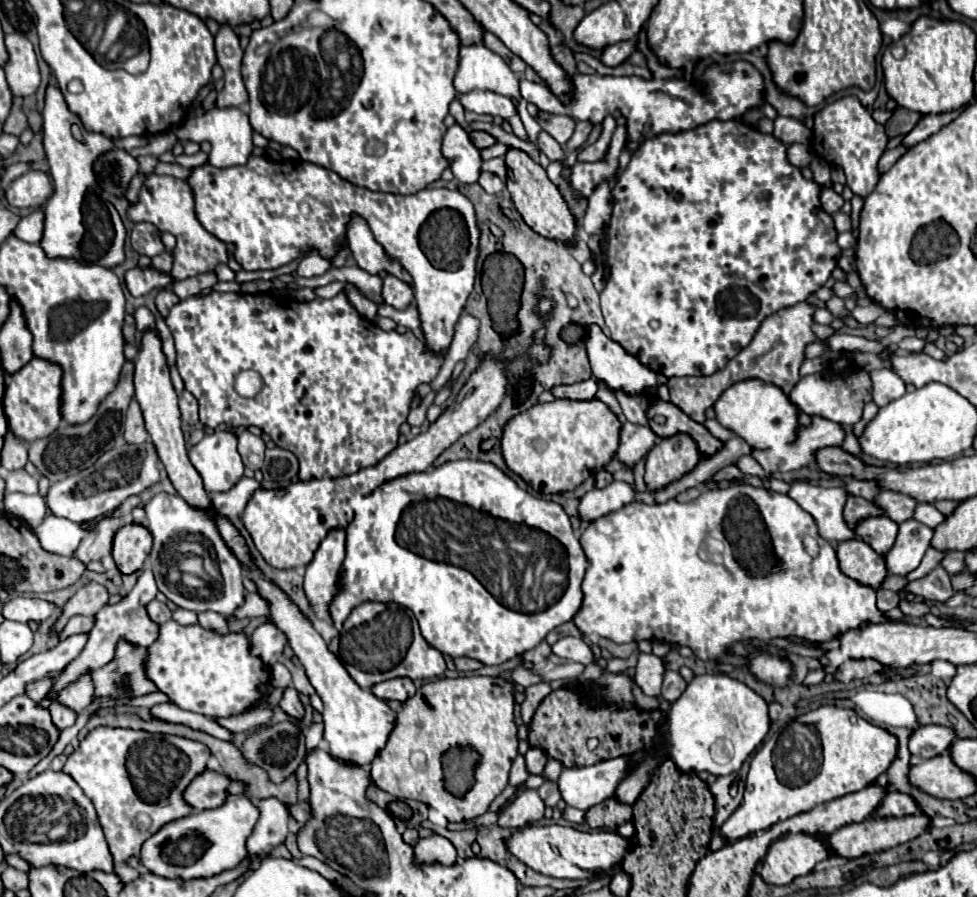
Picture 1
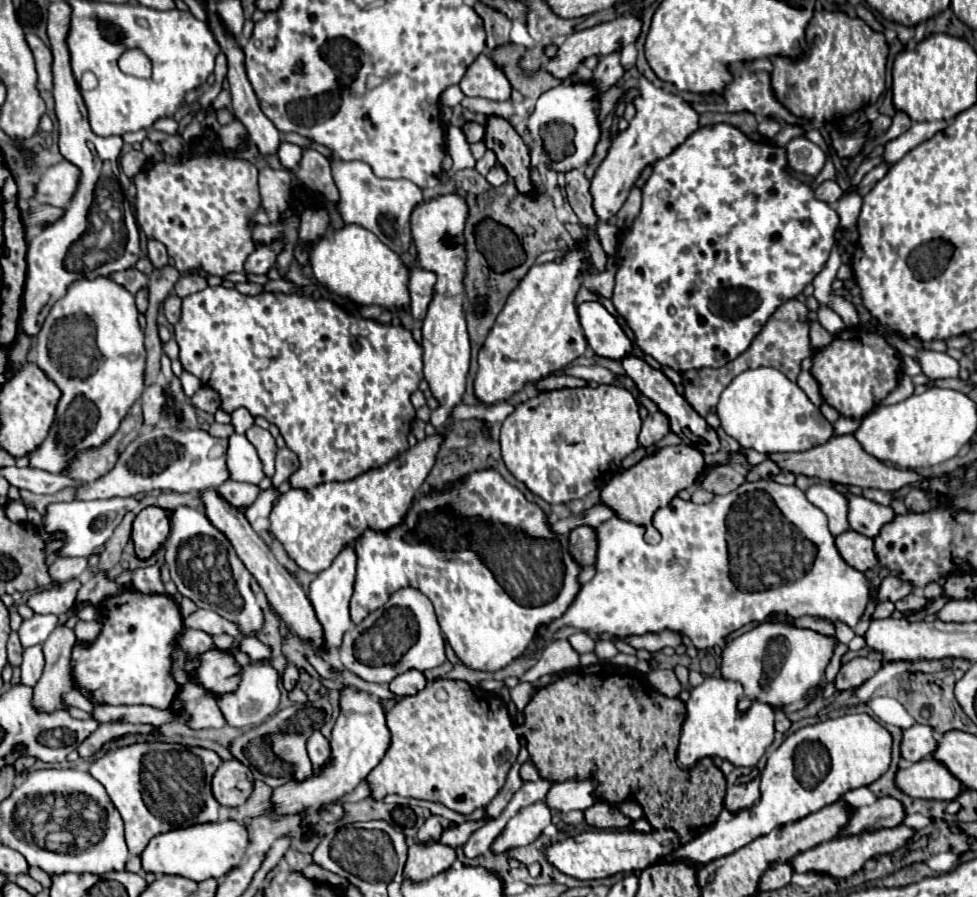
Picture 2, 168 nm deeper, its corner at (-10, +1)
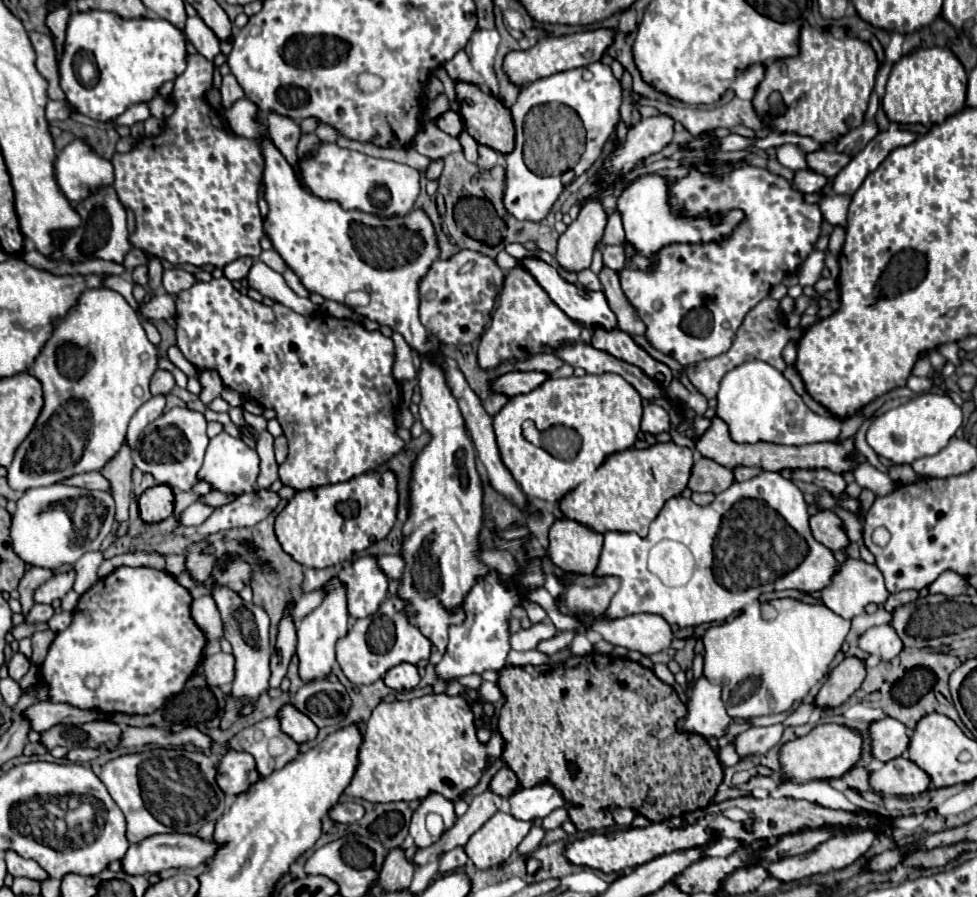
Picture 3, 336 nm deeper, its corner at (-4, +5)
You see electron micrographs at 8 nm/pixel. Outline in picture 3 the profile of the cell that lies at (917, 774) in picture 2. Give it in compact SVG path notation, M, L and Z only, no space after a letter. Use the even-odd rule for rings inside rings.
M906 755L886 761L882 769L870 773L870 787L882 795L920 795L930 779Z

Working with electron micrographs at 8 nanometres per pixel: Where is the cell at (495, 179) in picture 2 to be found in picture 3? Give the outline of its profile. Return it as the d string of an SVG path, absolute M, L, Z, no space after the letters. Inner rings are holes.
M480 145L478 147L478 153L480 153L480 157L478 157L476 165L480 169L488 169L488 167L494 167L496 165L496 159L498 159L498 151L496 149L486 147L486 145Z

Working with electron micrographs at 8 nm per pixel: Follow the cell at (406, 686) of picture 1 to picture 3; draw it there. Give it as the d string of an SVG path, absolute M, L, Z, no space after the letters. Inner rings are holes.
M400 663L392 669L388 669L384 675L384 683L398 693L414 689L418 685L418 681L420 681L418 669L416 669L416 665L410 665L410 663Z

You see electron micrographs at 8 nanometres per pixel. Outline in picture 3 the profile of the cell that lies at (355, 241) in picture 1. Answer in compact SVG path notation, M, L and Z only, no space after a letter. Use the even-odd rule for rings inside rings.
M322 143L310 157L298 161L298 171L304 183L322 199L336 199L344 209L372 211L376 215L406 215L420 193L420 173L388 159L368 157L360 151L342 149L336 143Z

